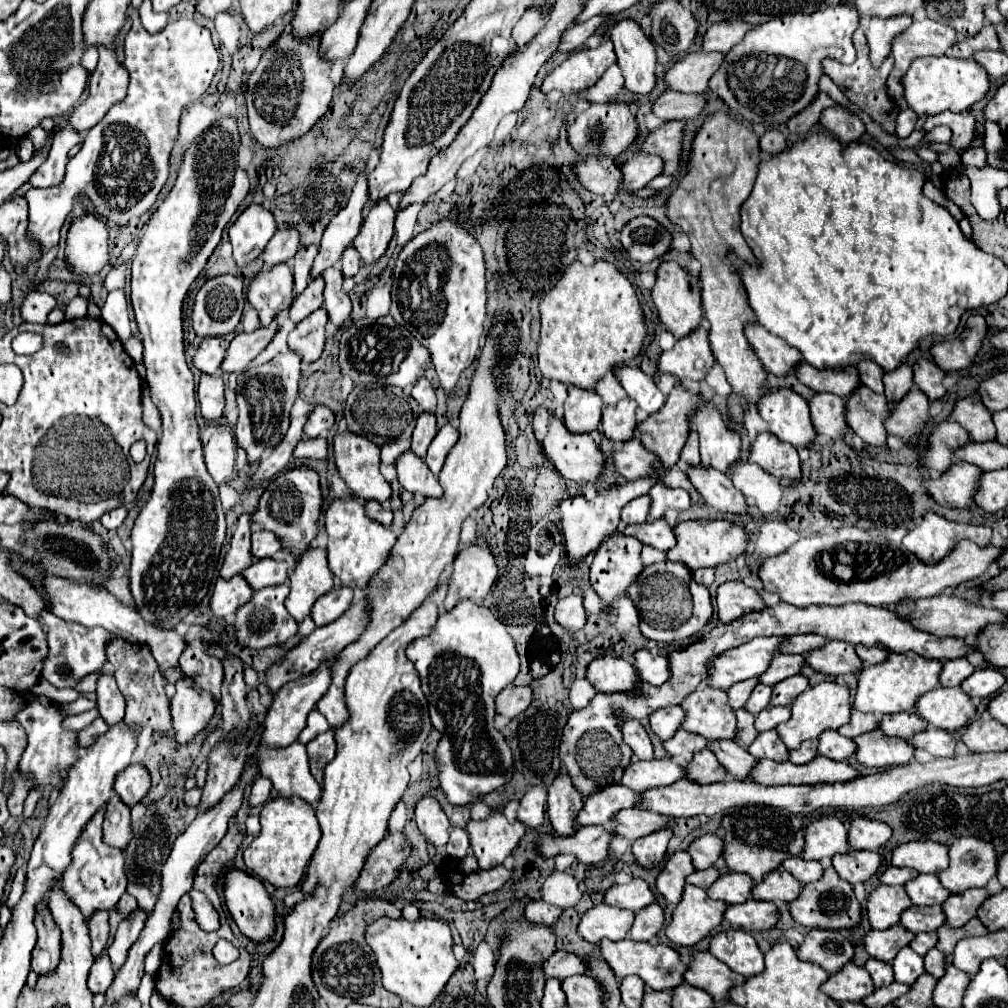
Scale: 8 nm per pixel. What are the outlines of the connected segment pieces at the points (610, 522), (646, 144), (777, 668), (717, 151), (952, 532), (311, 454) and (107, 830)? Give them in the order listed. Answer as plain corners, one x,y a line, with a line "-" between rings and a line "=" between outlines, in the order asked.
636,478
636,480
628,480
626,484
614,484
606,490
606,494
598,494
592,500
586,500
584,496
574,496
574,498
568,496
566,500
562,500
560,514
562,514
562,530
564,530
564,544
566,544
568,560
580,562
590,552
598,550
600,542
618,528
620,510
624,508
624,504
628,504
630,500
638,496
648,494
654,482
658,482
658,478
=
666,122
660,128
648,132
644,138
640,152
660,156
664,160
662,174
676,174
680,162
680,142
682,142
684,122
=
778,654
778,656
774,656
774,662
770,662
766,674
758,676
758,682
774,686
776,682
798,674
802,664
804,664
804,656
800,656
800,654
=
714,112
706,116
692,140
686,176
678,182
666,202
666,216
690,238
690,252
702,264
702,300
706,308
706,318
712,324
710,346
716,362
722,364
726,378
734,390
728,400
728,410
734,422
742,422
742,400
748,404
756,404
756,400
764,392
762,384
766,380
766,372
742,332
746,322
754,320
754,312
748,306
746,290
734,266
726,258
726,252
734,250
746,262
756,262
752,250
740,234
740,204
752,192
756,180
756,166
760,162
758,154
758,136
742,122
734,120
724,112
=
926,512
922,524
908,532
902,540
902,544
914,552
922,562
934,564
942,560
956,540
970,538
980,546
990,544
992,528
990,526
978,526
978,524
962,524
946,520
934,512
=
322,436
300,440
294,450
294,458
326,458
326,454
328,454
328,442
=
114,796
106,804
106,814
104,814
104,840
110,846
116,846
120,850
126,850
132,838
132,820
130,820
130,808

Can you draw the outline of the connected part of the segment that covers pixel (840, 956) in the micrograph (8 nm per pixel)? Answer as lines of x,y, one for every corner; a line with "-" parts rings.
814,928
804,936
804,942
796,948
800,960
822,966
828,974
838,972
854,956
852,944
838,930

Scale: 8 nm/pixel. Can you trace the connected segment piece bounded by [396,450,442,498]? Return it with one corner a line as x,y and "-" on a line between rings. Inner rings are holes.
412,450
402,454
396,462
398,480
408,492
422,492
428,496
442,496
442,488
434,474
430,474
430,468
424,460
420,460

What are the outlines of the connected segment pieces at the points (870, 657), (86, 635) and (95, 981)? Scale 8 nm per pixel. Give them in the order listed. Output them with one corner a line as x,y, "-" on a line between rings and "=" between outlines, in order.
858,644
858,646
856,646
856,654
858,654
858,658
860,658
864,664
878,664
878,662
886,660
888,650
882,650
882,648
868,648
868,646
=
48,610
41,613
44,630
48,634
50,654
44,660
42,676
56,688
74,688
78,680
90,672
100,672
106,660
106,642
112,638
110,632
102,628
86,628
58,618
=
102,952
102,956
94,960
92,970
88,974
88,988
94,994
98,994
98,992
104,994
108,990
108,986
112,984
112,980
114,980
114,970
110,966
110,958
106,956
106,952

